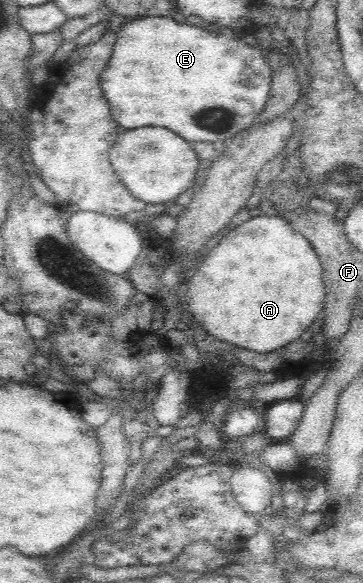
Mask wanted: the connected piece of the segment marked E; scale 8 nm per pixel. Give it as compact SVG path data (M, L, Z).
M144 16L124 24L122 28L115 28L117 40L114 44L114 54L110 56L110 66L100 74L100 84L104 90L104 96L110 102L112 108L112 118L118 122L120 126L134 130L134 128L142 128L142 126L164 126L164 128L174 131L180 138L184 138L188 142L222 142L227 144L232 136L250 128L253 125L254 119L266 104L268 96L270 96L271 74L273 73L270 67L271 50L268 50L263 45L259 44L254 37L251 37L251 42L247 42L247 35L244 33L244 39L236 38L232 33L214 34L208 32L204 28L198 26L188 26L188 24L180 24L172 18L162 18L162 16Z

